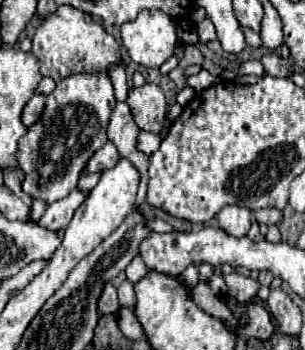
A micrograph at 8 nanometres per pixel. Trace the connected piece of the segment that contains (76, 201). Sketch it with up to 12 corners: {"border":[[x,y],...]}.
{"border":[[73,190],[67,198],[47,206],[37,222],[59,232],[65,230],[85,194]]}

